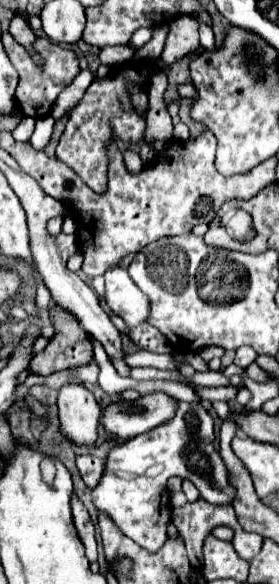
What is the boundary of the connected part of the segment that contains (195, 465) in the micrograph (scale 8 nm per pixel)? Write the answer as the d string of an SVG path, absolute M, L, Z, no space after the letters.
M179 400L175 416L171 420L167 420L167 422L159 424L157 428L153 428L153 430L149 430L141 436L135 436L135 438L131 438L131 440L127 440L127 442L109 450L109 454L105 458L103 476L91 492L93 504L99 510L107 512L125 536L129 536L141 548L145 548L149 552L157 552L167 540L167 522L169 522L172 514L170 493L167 489L167 480L171 476L191 480L195 484L195 488L201 492L203 500L209 502L209 504L221 506L221 504L233 504L233 500L235 500L235 488L231 486L229 470L227 470L225 462L221 460L221 454L213 446L213 440L215 440L213 436L215 436L213 434L213 418L201 406L201 402L191 402L189 404L189 402Z

